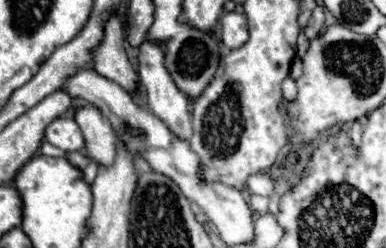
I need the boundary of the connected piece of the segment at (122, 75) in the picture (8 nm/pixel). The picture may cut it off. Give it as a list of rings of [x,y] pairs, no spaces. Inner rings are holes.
[[[118,17],[110,19],[110,23],[106,25],[104,41],[98,45],[94,55],[94,71],[118,83],[128,93],[134,93],[140,89],[138,73],[132,67],[124,49],[124,35],[122,35],[122,25]]]

